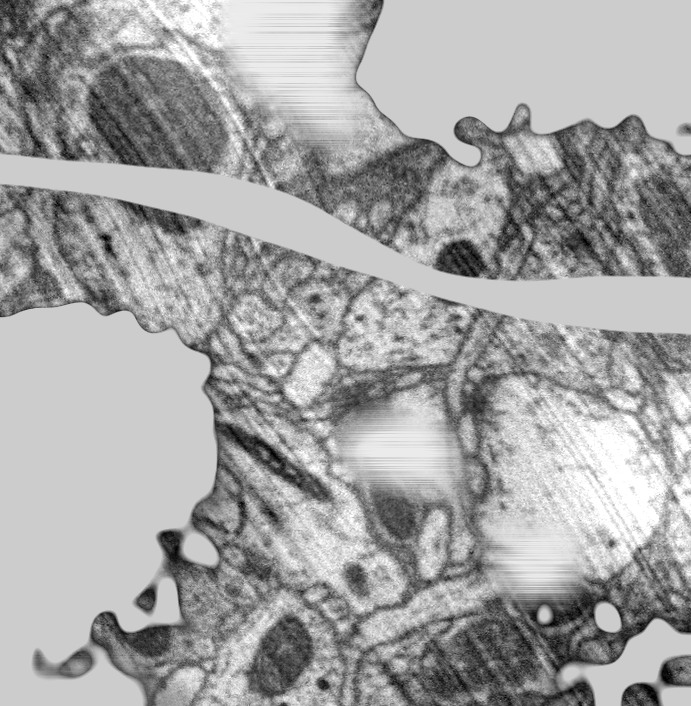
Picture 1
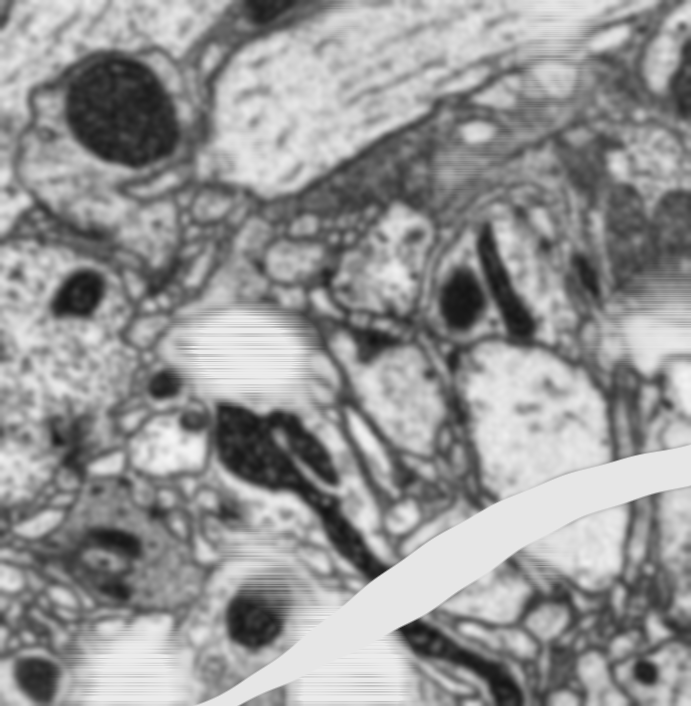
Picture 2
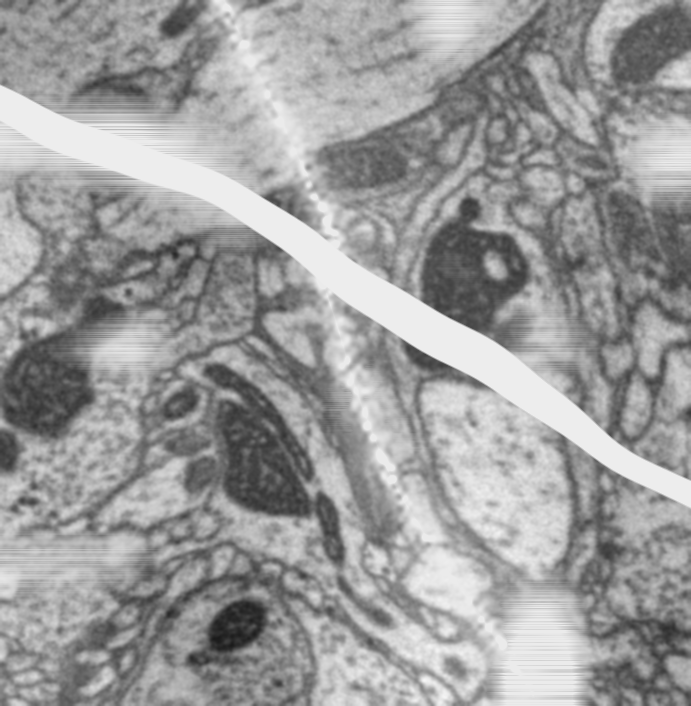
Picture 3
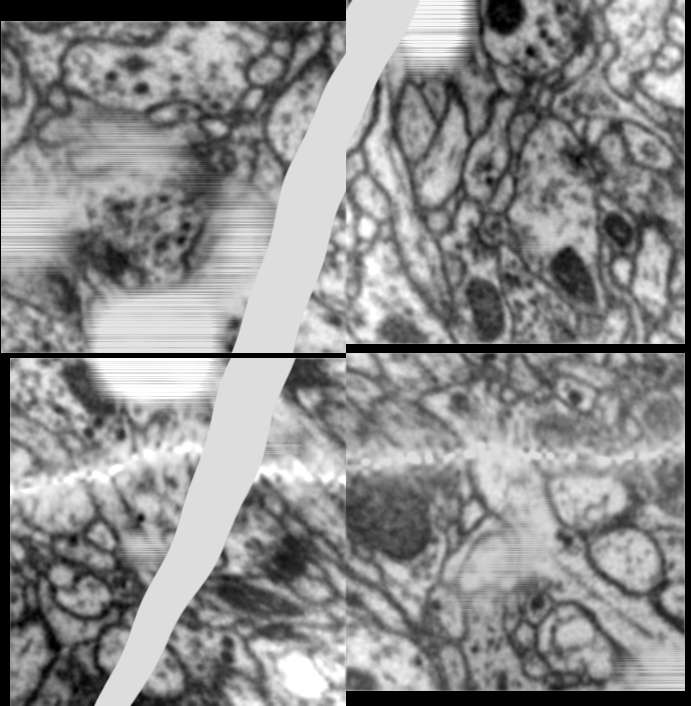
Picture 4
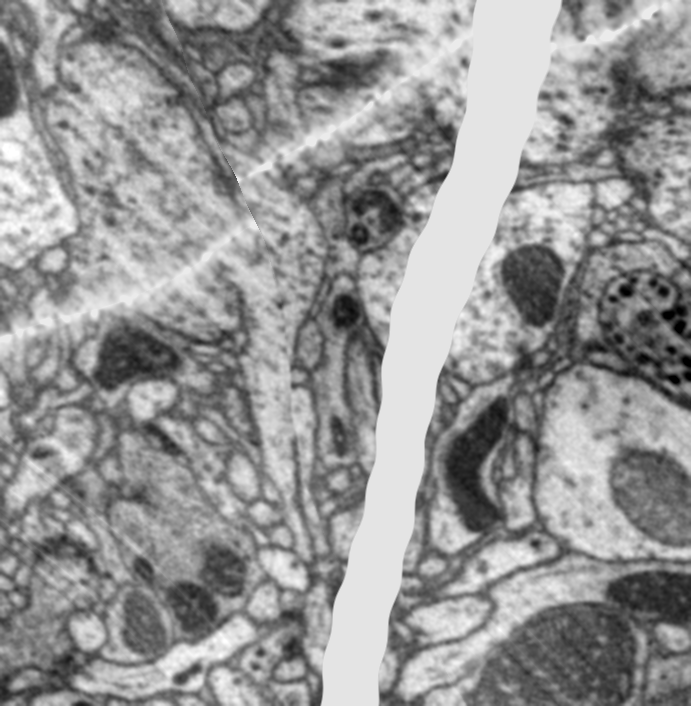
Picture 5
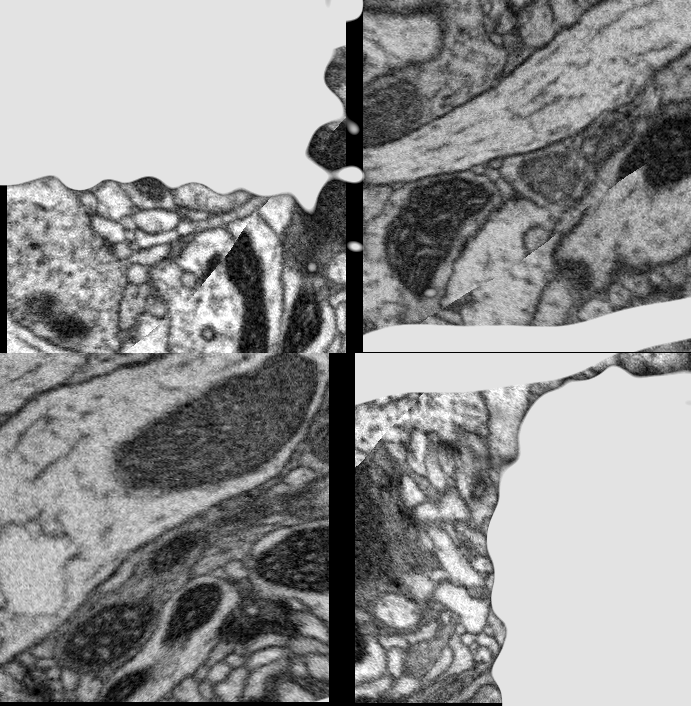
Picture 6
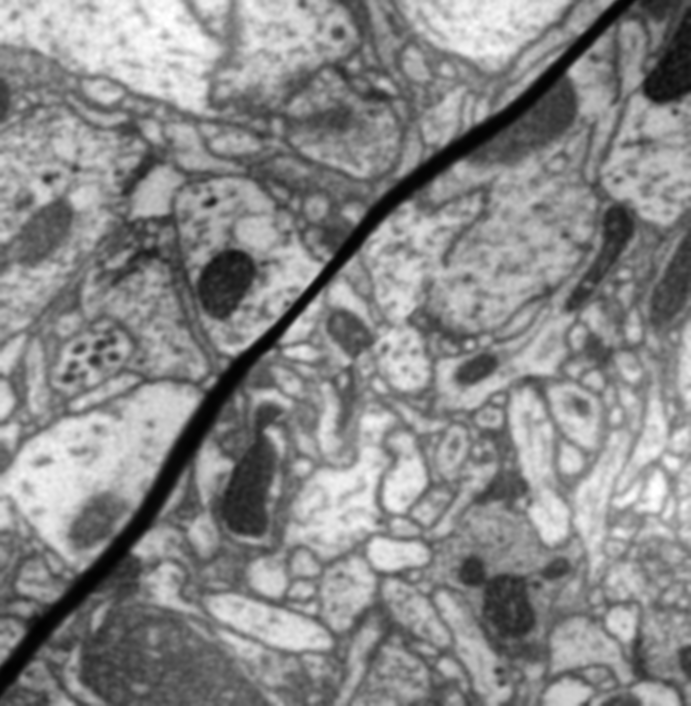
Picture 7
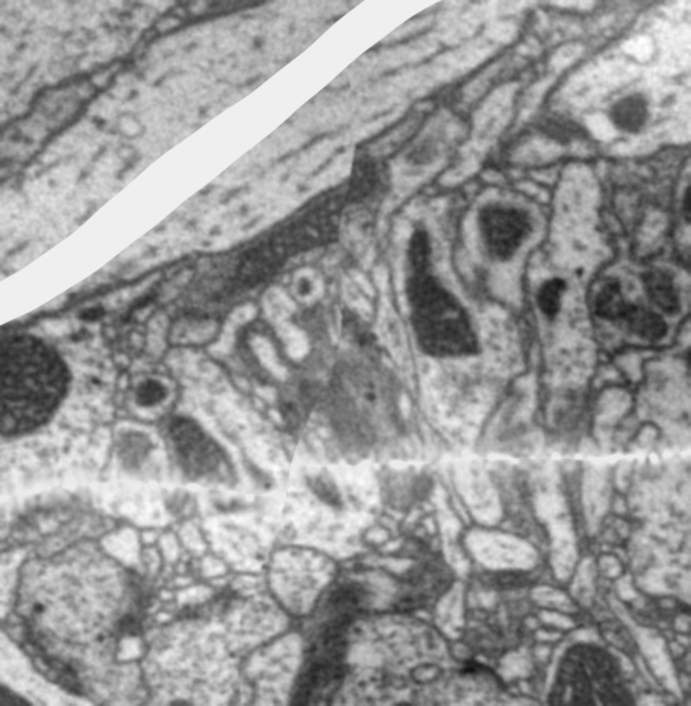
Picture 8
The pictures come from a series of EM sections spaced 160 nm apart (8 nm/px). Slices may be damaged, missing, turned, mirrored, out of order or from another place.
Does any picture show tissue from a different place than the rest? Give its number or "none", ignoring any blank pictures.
4

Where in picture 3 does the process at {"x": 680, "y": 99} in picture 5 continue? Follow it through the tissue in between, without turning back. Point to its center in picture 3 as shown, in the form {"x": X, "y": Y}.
{"x": 545, "y": 70}

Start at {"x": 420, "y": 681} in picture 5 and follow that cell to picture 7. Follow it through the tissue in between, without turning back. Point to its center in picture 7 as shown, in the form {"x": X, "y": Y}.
{"x": 275, "y": 628}

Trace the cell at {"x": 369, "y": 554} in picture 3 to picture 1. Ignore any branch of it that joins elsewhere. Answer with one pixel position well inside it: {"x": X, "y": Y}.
{"x": 432, "y": 557}

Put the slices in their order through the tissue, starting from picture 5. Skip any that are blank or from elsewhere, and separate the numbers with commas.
5, 7, 1, 2, 3, 8, 6

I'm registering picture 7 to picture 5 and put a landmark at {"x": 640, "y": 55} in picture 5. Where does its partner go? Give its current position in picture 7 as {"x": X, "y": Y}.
{"x": 148, "y": 43}

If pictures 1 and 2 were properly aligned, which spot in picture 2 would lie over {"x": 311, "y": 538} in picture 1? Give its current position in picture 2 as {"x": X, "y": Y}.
{"x": 310, "y": 487}

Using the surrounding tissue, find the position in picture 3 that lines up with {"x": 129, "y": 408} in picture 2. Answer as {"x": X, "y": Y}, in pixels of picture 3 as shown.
{"x": 149, "y": 453}

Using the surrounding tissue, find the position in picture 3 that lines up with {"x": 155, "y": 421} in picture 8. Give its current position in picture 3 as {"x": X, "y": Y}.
{"x": 180, "y": 409}

